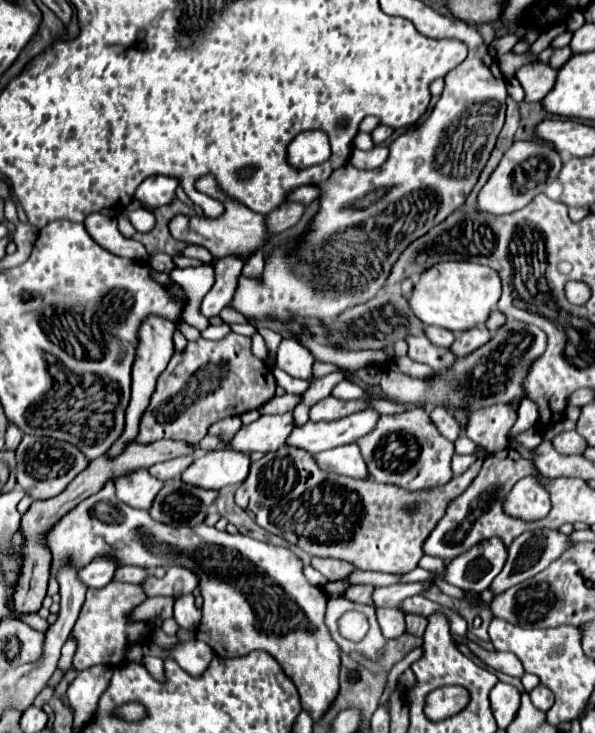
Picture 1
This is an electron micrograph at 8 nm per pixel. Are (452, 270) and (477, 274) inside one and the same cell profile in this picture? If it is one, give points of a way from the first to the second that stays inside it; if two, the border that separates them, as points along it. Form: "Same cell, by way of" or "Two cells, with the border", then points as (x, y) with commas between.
Same cell, by way of (465, 272)

